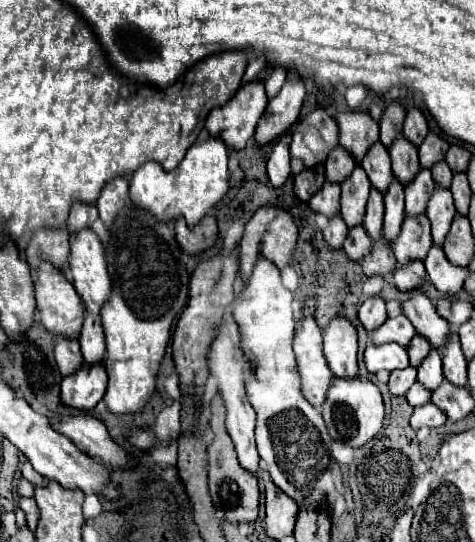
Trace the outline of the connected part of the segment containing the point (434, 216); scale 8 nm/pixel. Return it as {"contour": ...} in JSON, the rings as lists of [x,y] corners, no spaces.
{"contour":[[[437,187],[429,199],[425,215],[431,221],[433,245],[443,245],[443,239],[449,233],[449,227],[451,227],[453,217],[455,217],[455,205],[453,205],[451,191]]]}

